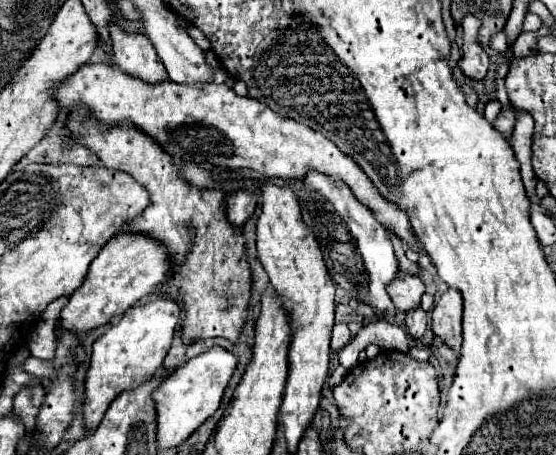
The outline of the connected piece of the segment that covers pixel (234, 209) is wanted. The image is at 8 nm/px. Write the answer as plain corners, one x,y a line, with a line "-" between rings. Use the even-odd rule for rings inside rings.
238,191
226,199
226,215
234,227
242,227
254,213
256,199
248,191

